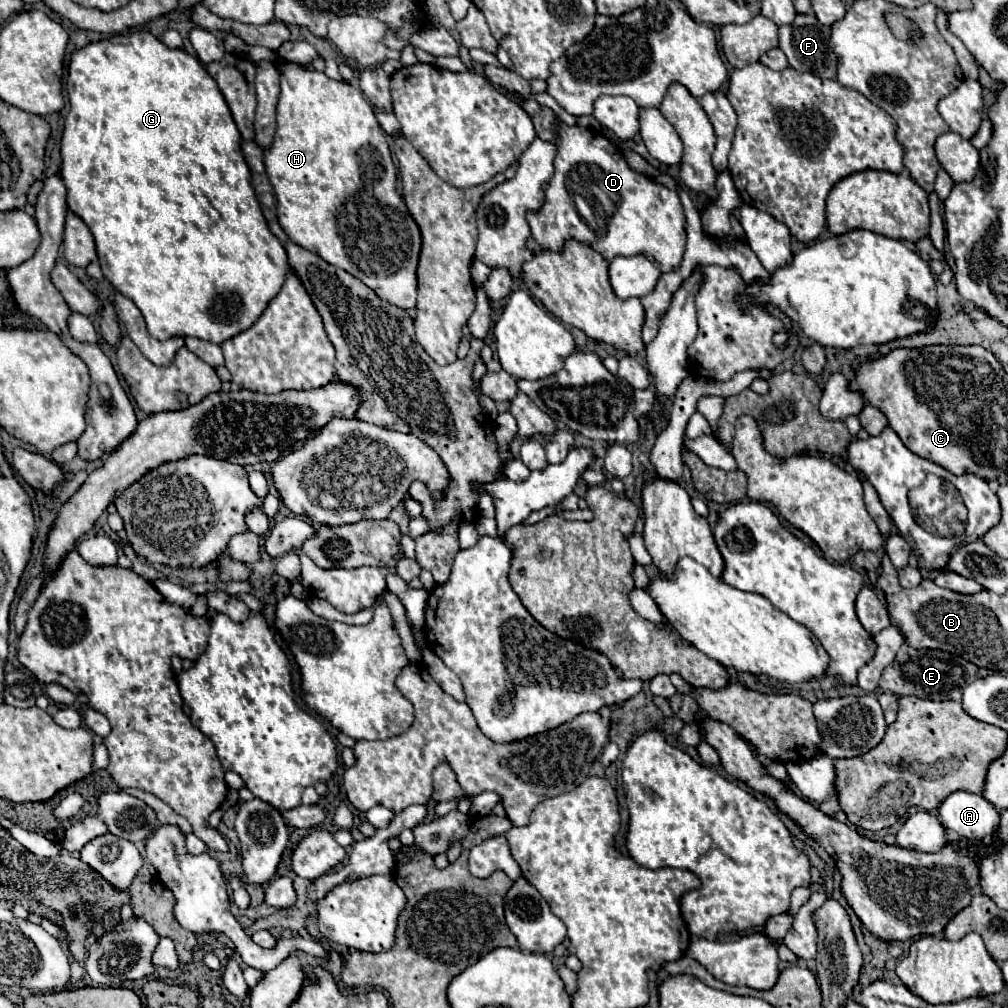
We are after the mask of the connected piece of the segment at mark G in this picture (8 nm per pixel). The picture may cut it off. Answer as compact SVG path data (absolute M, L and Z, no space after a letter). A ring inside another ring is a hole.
M134 31L130 39L124 39L128 43L116 43L116 47L112 47L112 55L108 53L108 49L104 47L104 41L94 41L82 49L76 49L70 57L70 65L68 65L68 79L66 79L66 93L68 93L68 101L70 101L70 111L68 111L68 117L64 121L64 133L62 133L62 141L60 141L60 155L62 155L62 165L60 165L60 177L68 189L68 195L66 195L66 201L68 201L68 207L72 213L76 213L90 229L90 233L94 235L94 241L96 241L96 251L98 251L98 259L100 259L100 265L102 265L102 271L104 271L104 277L128 299L132 299L136 303L136 307L142 311L144 319L146 319L146 325L148 325L148 333L156 339L168 339L168 337L198 337L198 339L204 339L204 341L212 341L212 343L224 343L226 339L232 339L234 335L246 331L248 327L252 327L256 323L256 319L262 315L262 311L266 309L266 305L270 303L270 299L280 291L282 283L286 281L286 275L288 275L288 261L286 261L286 251L282 247L282 243L278 241L276 235L272 235L272 231L268 229L266 225L266 219L262 215L262 209L256 201L256 195L254 195L254 189L250 185L250 169L244 161L244 155L242 155L242 149L240 149L240 131L230 115L230 109L216 85L216 81L210 77L210 73L200 65L200 61L186 53L184 49L170 49L162 39L154 37L150 31Z

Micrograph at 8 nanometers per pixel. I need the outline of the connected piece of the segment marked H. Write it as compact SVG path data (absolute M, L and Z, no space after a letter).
M283 62L277 64L276 67L280 79L280 97L278 107L276 107L276 137L270 145L270 149L264 151L264 165L266 165L266 173L270 177L270 183L276 189L276 199L278 199L276 215L278 215L280 227L286 231L290 241L294 241L296 245L326 259L330 265L348 271L350 275L360 279L364 285L374 289L380 299L392 303L392 305L398 305L402 309L416 307L416 265L418 265L418 255L420 255L420 231L418 231L418 225L414 223L414 219L410 217L410 213L404 205L404 199L396 191L396 167L390 157L386 133L382 131L382 127L376 121L372 105L368 103L368 99L364 97L364 93L360 89L356 89L344 81L334 81L320 71L306 71L302 65L292 62Z

